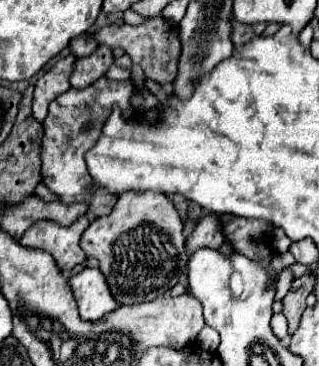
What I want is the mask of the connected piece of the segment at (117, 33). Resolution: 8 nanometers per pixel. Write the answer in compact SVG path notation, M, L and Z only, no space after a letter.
M156 16L156 18L148 18L140 26L128 26L128 24L104 26L102 30L96 32L96 38L100 44L106 44L108 48L122 48L132 58L132 62L144 70L146 78L150 78L162 86L172 84L176 80L178 60L180 60L178 24L174 24L162 16Z

